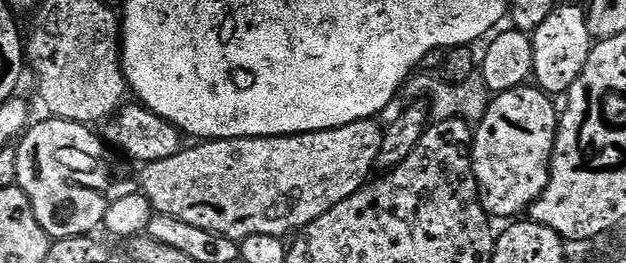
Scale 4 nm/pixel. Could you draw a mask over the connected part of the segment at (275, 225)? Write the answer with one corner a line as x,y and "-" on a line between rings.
366,119
355,121
352,124
344,125
338,129
319,130
316,133
284,135
282,137
244,137
244,138
220,138
207,139
194,146
185,147
180,150
177,156
170,156
167,160
158,160
147,163
138,174
138,184
141,193
145,195
151,203
155,213
174,216
175,219
183,220
186,224
191,224
194,228
203,228
208,232
217,232
228,239
244,241
254,235
278,235
285,237
299,231
320,216
325,215
330,208
340,204
342,200
348,199
365,185
373,175
378,152
382,148
382,136
384,135
383,125
377,119

